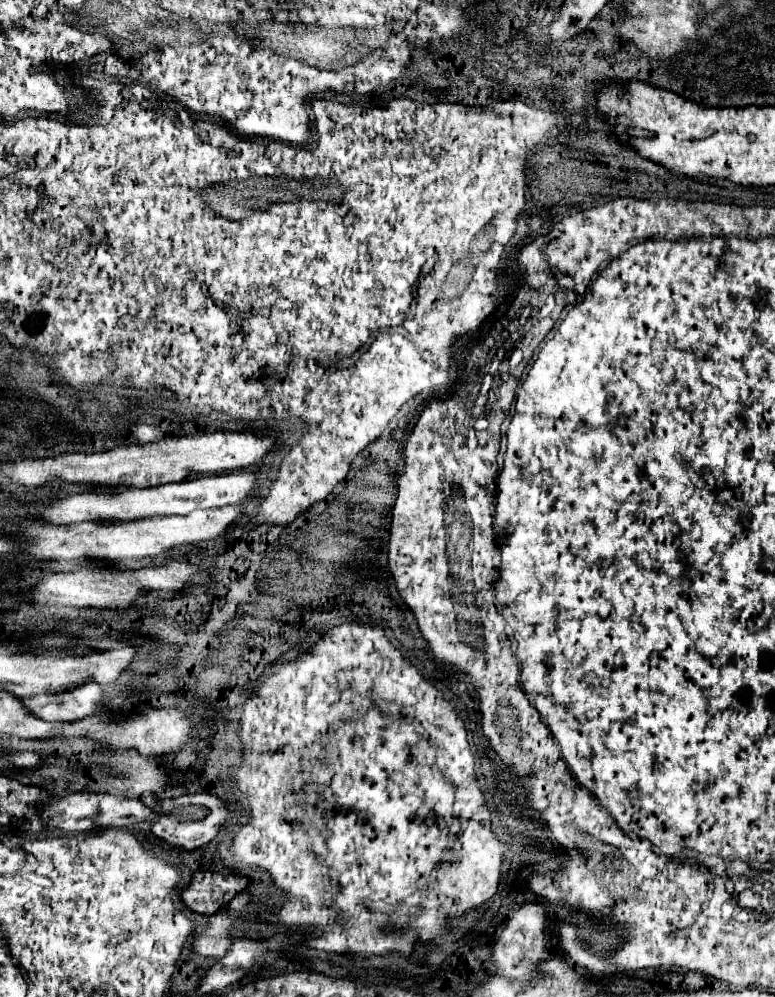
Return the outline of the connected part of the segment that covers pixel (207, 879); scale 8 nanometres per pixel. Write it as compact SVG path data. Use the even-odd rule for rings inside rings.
M198 871L194 873L192 883L182 891L182 901L196 913L214 915L248 885L250 879L244 875L220 875L214 871Z

